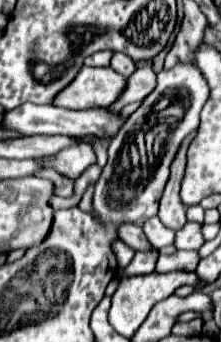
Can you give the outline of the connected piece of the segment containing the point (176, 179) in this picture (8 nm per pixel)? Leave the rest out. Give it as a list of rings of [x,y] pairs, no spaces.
[[[189,135],[189,139],[185,139],[185,143],[181,145],[181,151],[177,153],[177,159],[173,161],[173,173],[169,177],[169,183],[165,187],[165,193],[161,197],[159,203],[159,217],[161,221],[169,227],[169,229],[179,229],[185,223],[185,205],[179,199],[179,183],[181,183],[181,175],[185,169],[185,151],[187,145],[191,143],[193,135]]]

